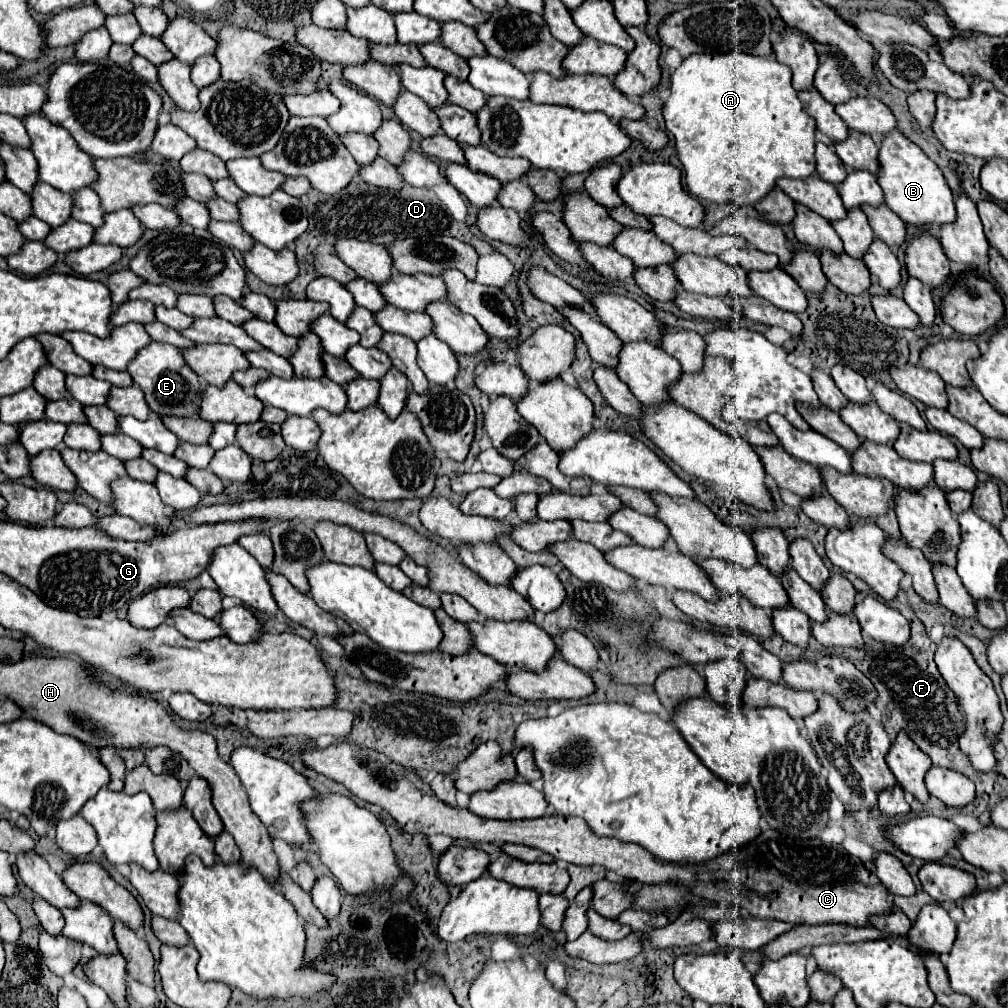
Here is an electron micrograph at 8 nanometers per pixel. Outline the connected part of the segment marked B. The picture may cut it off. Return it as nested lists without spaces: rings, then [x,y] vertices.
[[[898,128],[888,132],[882,138],[878,150],[878,184],[884,190],[884,202],[906,222],[912,226],[930,226],[938,222],[940,226],[946,222],[956,220],[954,196],[948,188],[942,172],[938,166],[912,142],[908,140]]]

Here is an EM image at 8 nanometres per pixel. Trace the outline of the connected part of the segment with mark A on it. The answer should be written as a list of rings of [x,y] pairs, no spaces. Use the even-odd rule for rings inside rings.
[[[744,52],[692,54],[684,58],[670,76],[670,98],[664,102],[662,116],[676,140],[676,154],[686,170],[688,190],[708,202],[752,206],[776,186],[778,178],[806,178],[814,172],[816,124],[804,112],[792,88],[790,68],[774,58]]]

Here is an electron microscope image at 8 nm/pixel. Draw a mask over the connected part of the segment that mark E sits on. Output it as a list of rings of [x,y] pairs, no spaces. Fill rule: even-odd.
[[[150,342],[148,348],[140,350],[132,364],[128,364],[128,374],[132,380],[142,388],[146,402],[152,412],[164,414],[164,416],[192,416],[198,418],[198,404],[200,404],[200,392],[202,382],[198,376],[186,366],[180,350],[170,344]]]

